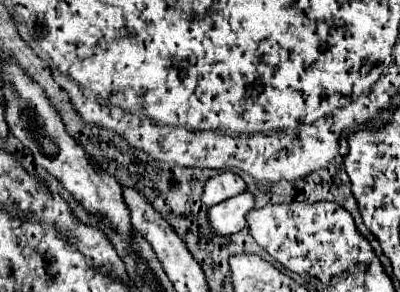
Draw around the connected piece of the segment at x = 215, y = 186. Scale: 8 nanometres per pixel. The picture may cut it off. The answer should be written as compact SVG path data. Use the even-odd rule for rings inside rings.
M222 172L212 176L206 184L204 184L204 194L202 194L202 204L216 206L236 194L242 194L246 190L246 182L234 174L234 172Z

